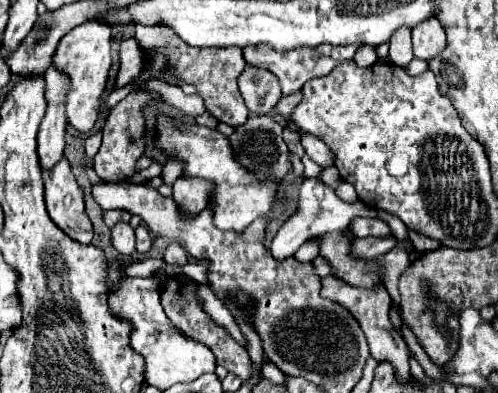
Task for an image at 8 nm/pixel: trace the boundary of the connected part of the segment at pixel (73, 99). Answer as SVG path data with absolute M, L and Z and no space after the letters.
M85 22L77 28L73 28L69 34L65 34L53 54L53 64L61 70L65 70L71 78L71 90L67 94L67 120L73 124L79 132L87 132L93 128L99 112L99 96L105 90L107 72L111 66L109 56L109 36L111 28L107 24L99 22Z

